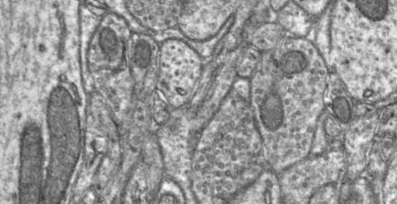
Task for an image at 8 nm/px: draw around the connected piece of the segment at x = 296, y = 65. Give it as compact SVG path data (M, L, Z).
M288 34L274 49L262 53L250 78L249 103L269 169L276 174L310 156L317 121L325 110L324 94L329 74L330 70L311 37Z

